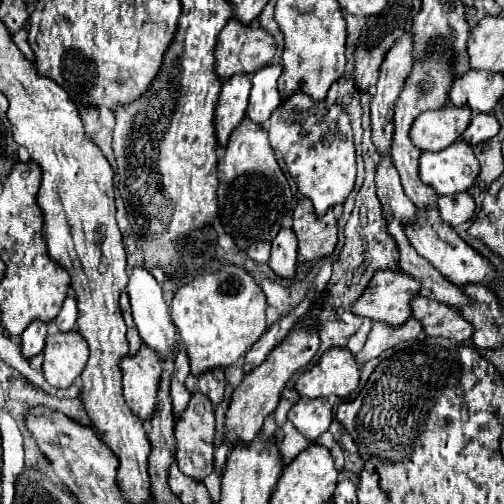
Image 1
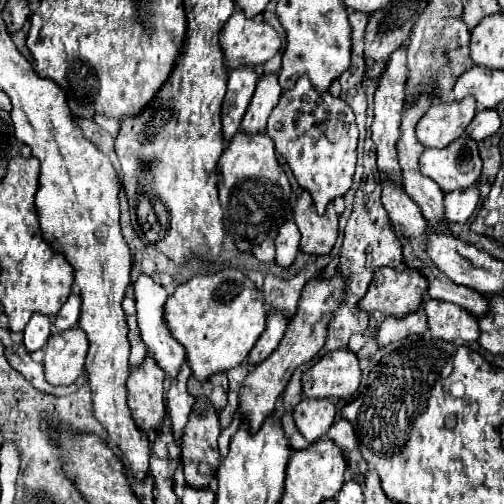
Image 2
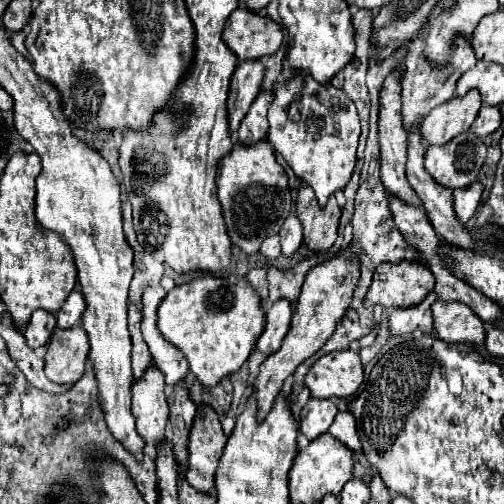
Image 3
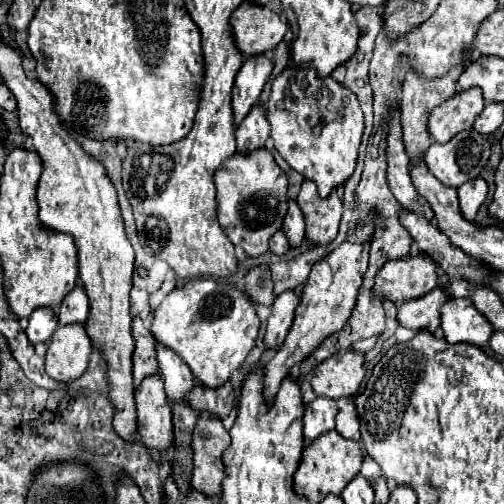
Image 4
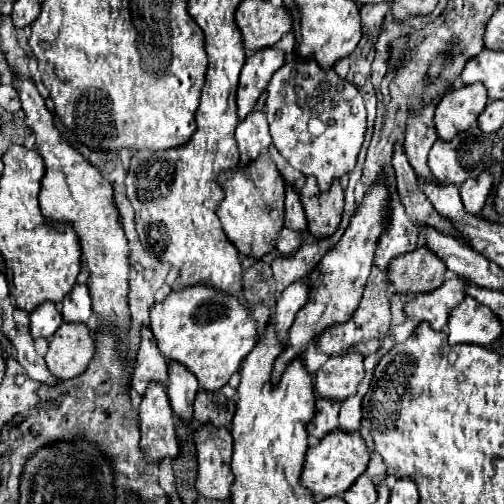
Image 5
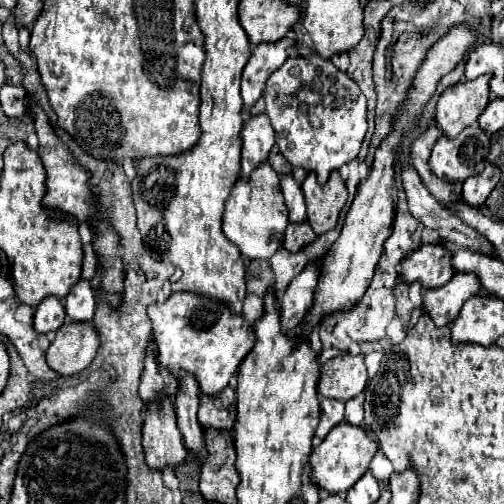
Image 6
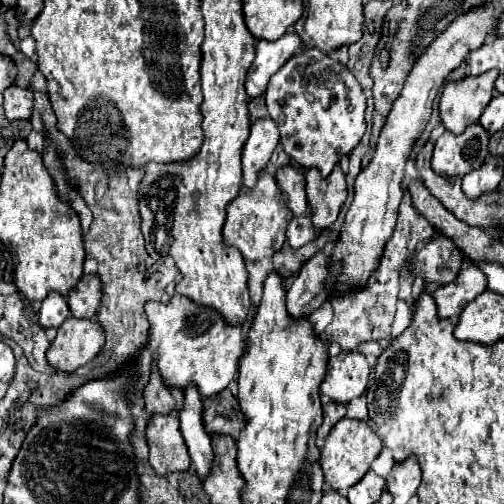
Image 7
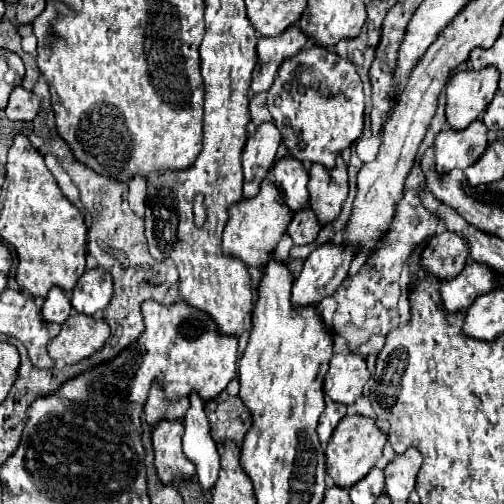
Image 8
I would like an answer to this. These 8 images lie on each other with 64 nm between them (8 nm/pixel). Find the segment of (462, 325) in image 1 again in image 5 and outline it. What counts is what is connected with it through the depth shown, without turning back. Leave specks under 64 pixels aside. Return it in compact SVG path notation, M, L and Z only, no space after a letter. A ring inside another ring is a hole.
M470 296L464 298L456 308L452 308L448 316L448 342L450 344L478 344L478 346L490 346L494 340L498 340L500 334L500 322L488 308L476 304Z

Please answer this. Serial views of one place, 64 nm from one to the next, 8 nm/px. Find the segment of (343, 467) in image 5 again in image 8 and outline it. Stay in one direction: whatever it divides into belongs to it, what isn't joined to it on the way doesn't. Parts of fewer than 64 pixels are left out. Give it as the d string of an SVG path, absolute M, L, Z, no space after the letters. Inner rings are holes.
M346 416L336 426L328 446L326 446L326 472L340 488L354 486L382 456L382 448L386 444L386 434L382 434L372 418L364 416Z

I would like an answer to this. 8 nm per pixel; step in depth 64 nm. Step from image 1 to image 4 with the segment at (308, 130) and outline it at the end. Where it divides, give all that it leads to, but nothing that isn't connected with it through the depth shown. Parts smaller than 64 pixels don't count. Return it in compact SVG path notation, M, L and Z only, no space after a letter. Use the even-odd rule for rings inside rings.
M304 68L282 72L272 84L266 116L272 128L270 138L274 140L274 148L298 174L316 184L320 198L326 198L352 176L364 120L356 96L334 82L332 76L320 80L314 70ZM312 126L320 126L322 132L314 136Z

